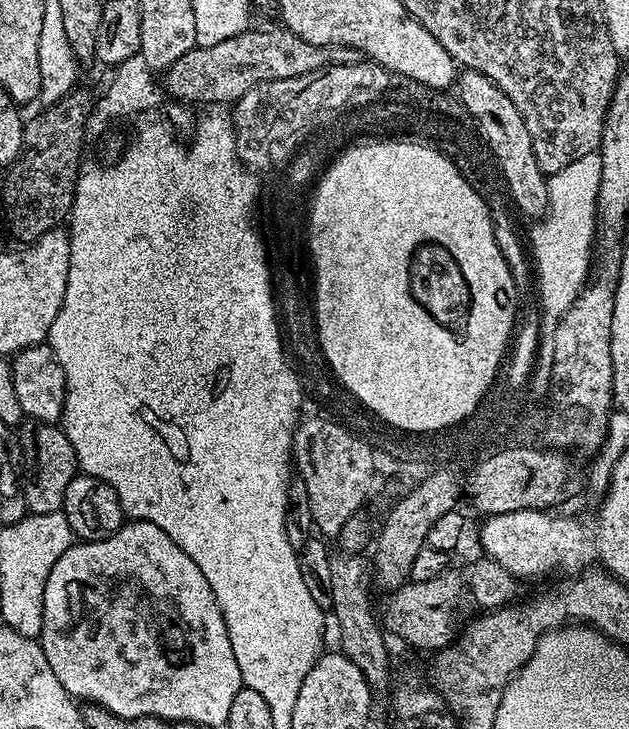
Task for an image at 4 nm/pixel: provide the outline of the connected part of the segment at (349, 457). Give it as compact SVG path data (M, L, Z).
M307 417L297 425L293 440L294 466L307 494L313 527L323 537L339 537L342 526L367 503L364 492L370 484L374 460L361 438L335 419Z

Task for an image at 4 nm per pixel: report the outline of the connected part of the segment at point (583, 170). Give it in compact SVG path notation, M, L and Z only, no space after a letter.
M599 152L586 154L549 177L548 211L531 225L530 250L536 269L536 290L542 310L558 318L580 296L590 278L597 227L597 198L601 188Z

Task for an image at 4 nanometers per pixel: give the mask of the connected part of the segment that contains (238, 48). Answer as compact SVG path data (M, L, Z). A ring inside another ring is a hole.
M277 26L273 32L239 32L226 42L214 46L199 46L183 54L173 65L162 72L162 88L172 95L171 99L188 106L196 104L235 105L255 84L265 84L271 80L285 80L300 76L311 77L330 64L358 64L362 57L353 48L323 48L314 46L294 33Z

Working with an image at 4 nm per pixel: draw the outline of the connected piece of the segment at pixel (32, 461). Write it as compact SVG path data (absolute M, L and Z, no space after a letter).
M25 419L19 425L20 444L24 447L24 464L22 460L22 491L24 507L32 514L50 514L61 511L66 498L66 486L78 474L78 465L74 446L66 438L63 427L55 423Z

